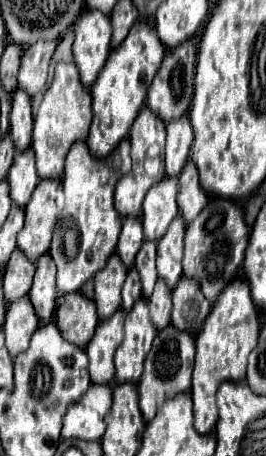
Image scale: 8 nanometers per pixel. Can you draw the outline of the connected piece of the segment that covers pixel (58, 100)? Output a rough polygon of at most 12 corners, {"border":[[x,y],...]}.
{"border":[[59,63],[35,115],[41,179],[63,175],[87,139],[91,95],[75,63]]}

